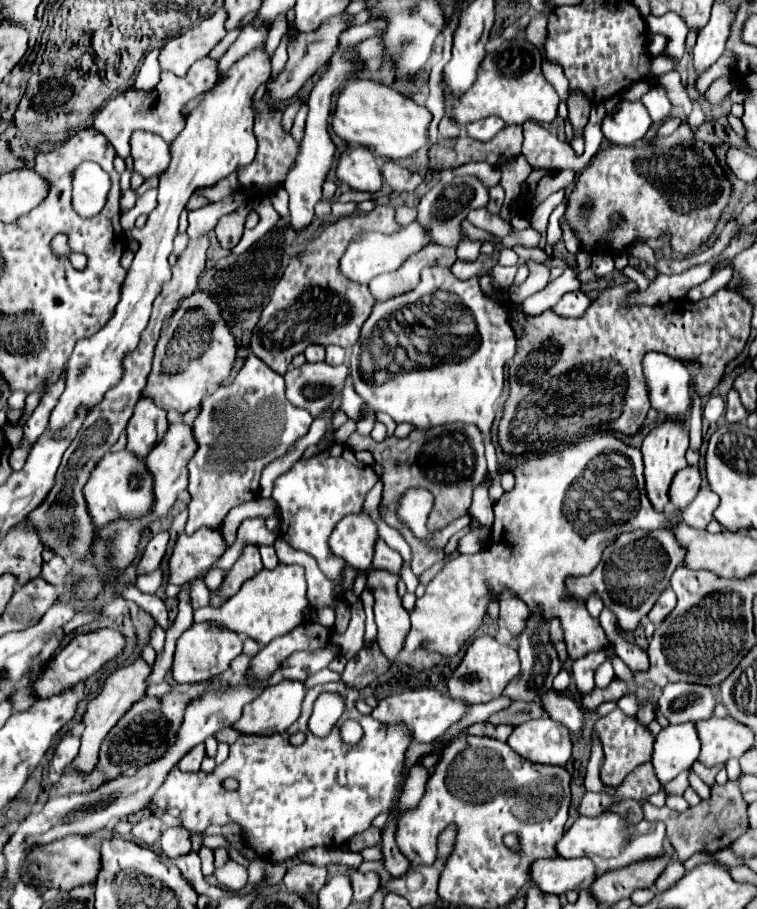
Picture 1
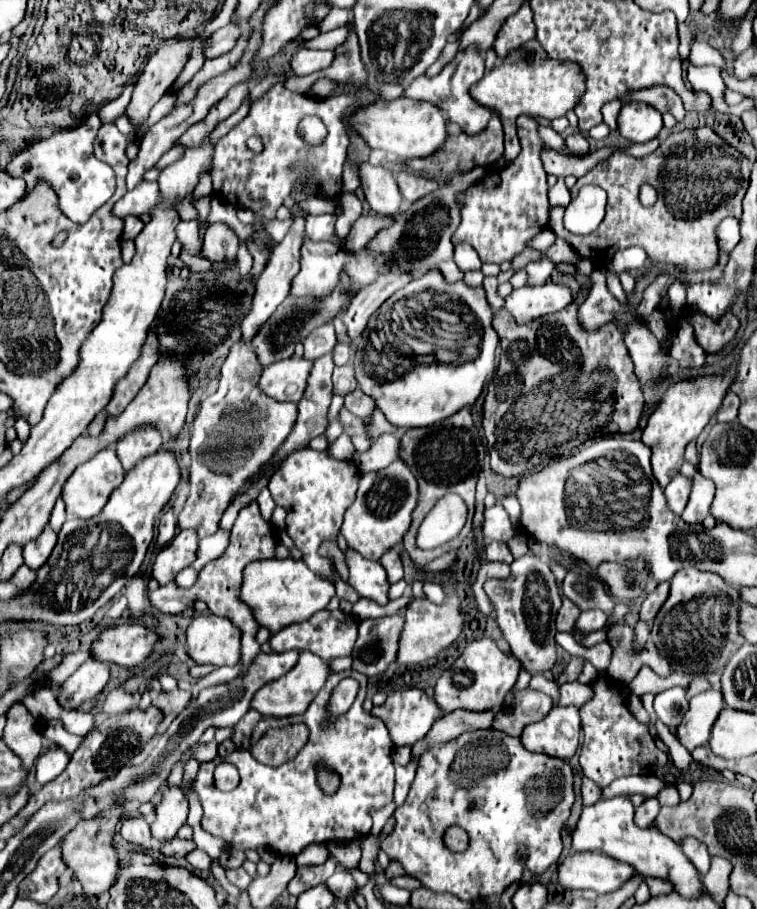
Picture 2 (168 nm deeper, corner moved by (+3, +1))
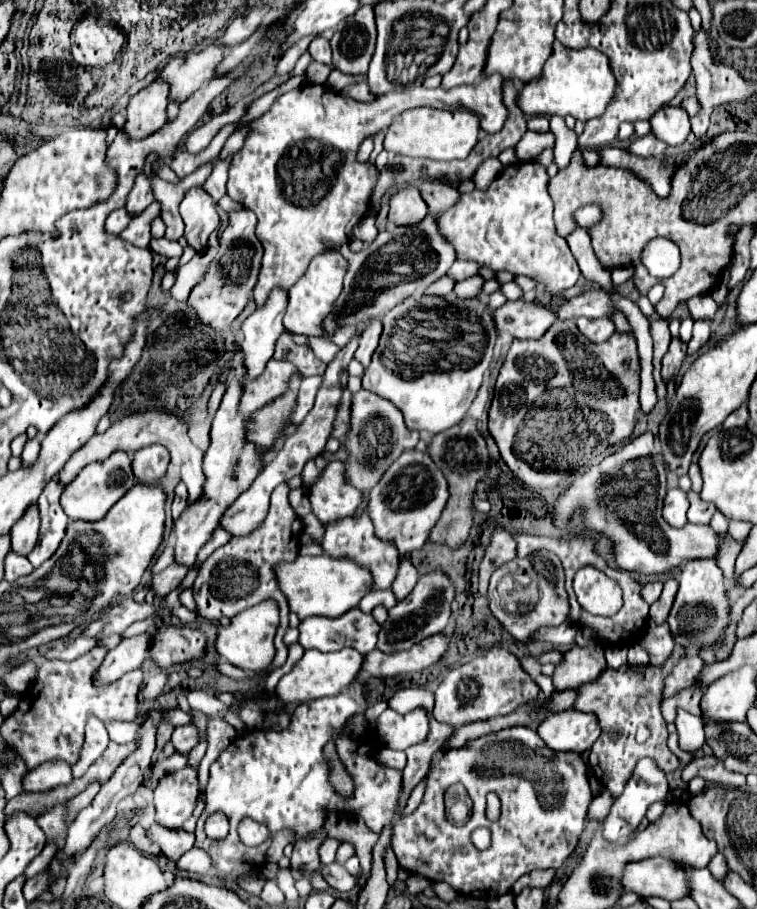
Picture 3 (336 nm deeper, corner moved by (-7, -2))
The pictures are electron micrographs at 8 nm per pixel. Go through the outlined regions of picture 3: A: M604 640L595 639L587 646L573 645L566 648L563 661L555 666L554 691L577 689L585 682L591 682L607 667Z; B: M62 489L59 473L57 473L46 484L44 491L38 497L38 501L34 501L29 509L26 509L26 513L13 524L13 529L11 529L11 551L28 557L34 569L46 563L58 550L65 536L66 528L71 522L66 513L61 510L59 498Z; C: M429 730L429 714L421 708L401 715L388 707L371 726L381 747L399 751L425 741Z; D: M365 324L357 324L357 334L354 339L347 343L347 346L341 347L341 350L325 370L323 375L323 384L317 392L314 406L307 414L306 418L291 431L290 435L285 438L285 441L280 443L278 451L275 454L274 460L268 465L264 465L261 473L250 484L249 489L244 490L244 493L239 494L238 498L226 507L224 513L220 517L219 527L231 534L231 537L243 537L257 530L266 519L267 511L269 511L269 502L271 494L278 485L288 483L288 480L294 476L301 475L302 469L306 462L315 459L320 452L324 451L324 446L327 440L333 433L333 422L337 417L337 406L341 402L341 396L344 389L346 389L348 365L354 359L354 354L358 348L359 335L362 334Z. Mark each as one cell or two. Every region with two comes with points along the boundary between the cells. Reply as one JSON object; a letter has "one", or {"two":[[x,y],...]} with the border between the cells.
{"A":"one","B":{"two":[[38,501],[40,525],[37,542],[27,556]]},"C":"one","D":"one"}

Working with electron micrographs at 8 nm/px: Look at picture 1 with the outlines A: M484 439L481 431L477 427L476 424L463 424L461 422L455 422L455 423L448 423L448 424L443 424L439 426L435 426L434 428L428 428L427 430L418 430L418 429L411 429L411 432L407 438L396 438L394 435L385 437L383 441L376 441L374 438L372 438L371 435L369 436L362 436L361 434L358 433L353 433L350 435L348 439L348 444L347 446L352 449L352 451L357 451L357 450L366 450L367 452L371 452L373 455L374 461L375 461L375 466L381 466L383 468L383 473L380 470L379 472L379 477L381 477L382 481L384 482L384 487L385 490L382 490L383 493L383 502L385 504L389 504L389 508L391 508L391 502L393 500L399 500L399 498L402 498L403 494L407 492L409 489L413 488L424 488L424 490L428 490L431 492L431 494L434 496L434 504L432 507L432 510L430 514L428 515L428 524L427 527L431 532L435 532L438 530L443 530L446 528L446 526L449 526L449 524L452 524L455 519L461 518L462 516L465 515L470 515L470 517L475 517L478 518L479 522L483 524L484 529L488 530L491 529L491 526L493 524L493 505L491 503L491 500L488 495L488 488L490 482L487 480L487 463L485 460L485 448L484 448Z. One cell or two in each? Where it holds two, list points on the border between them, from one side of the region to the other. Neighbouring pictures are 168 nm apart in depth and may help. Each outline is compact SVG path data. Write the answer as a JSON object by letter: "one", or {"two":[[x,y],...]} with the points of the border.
{"A":{"two":[[486,480],[473,491],[469,513]]}}

